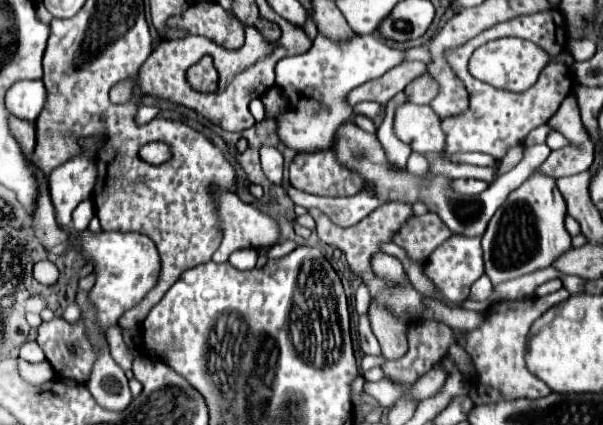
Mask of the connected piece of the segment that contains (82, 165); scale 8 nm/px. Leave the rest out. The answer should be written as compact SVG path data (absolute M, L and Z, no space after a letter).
M81 155L57 167L49 179L49 195L55 207L55 219L59 227L73 235L71 229L72 212L79 202L91 197L95 186L95 167L91 155Z

